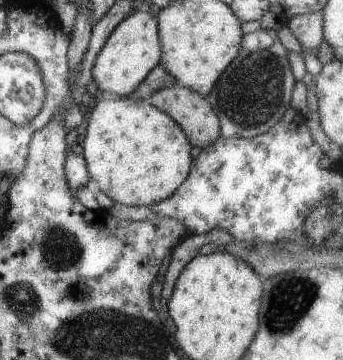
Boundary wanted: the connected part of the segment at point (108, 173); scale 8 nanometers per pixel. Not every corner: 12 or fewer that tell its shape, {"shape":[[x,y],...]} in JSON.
{"shape":[[131,95],[97,102],[92,187],[124,206],[169,197],[191,148]]}

